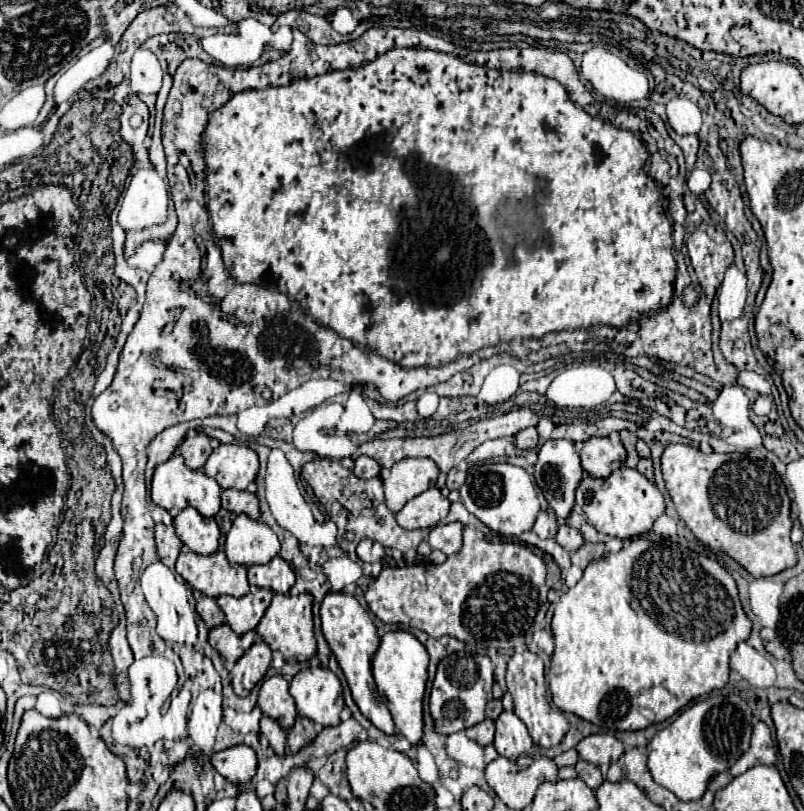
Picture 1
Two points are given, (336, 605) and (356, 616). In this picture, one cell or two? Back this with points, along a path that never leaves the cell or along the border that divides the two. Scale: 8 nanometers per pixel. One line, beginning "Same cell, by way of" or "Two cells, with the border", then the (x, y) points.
Same cell, by way of (347, 603)

